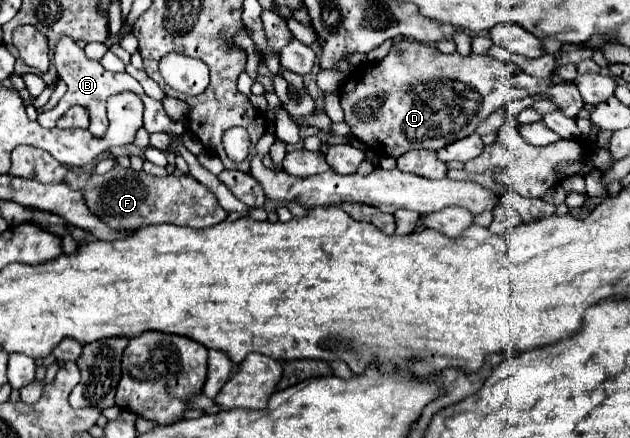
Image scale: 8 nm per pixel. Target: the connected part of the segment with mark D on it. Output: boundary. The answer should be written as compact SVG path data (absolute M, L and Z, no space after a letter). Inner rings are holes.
M401 40L395 42L391 52L377 64L379 66L367 66L367 80L357 76L349 78L349 84L343 86L341 108L345 122L351 126L351 134L371 150L381 152L381 156L399 158L415 148L439 150L473 134L479 122L507 102L527 96L543 94L571 118L583 108L575 84L553 84L551 78L533 78L517 66L487 54L443 54L435 46ZM361 80L365 86L359 86ZM359 102L361 108L355 108Z

